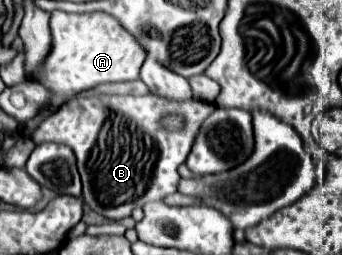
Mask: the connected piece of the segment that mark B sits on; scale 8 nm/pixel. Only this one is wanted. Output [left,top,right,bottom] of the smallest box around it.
[32,93,214,221]

